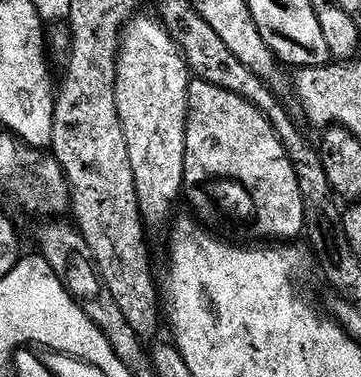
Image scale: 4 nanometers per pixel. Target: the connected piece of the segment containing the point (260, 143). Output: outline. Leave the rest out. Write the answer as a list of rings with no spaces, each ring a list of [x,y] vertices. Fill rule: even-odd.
[[[199,79],[191,80],[188,91],[188,107],[190,112],[186,115],[186,154],[184,155],[184,197],[190,200],[190,205],[195,209],[197,220],[207,227],[214,224],[223,217],[238,233],[251,233],[254,237],[266,237],[262,239],[298,239],[303,236],[305,230],[304,199],[301,198],[300,183],[297,182],[296,171],[290,161],[285,147],[273,127],[270,126],[265,115],[251,102],[245,101],[240,95],[225,90],[210,82]]]

